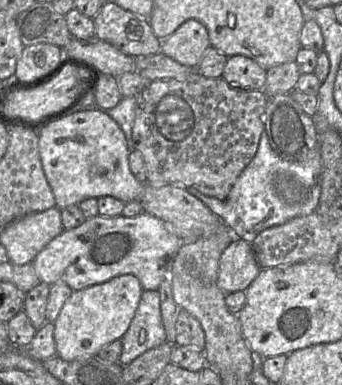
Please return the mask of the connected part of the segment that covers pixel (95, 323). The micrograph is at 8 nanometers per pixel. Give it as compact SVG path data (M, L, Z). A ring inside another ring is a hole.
M132 274L73 291L53 323L56 356L68 361L96 357L102 348L121 339L136 313L143 291L139 279Z

